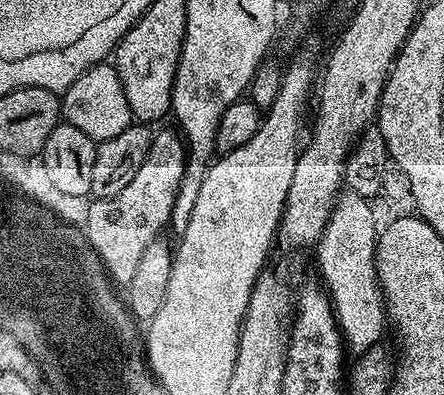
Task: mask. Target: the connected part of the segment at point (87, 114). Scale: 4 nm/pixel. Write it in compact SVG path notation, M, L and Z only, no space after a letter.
M110 61L100 62L88 69L72 81L67 91L61 92L60 115L65 122L76 125L80 133L88 133L88 137L92 137L97 144L108 137L116 137L116 133L124 133L124 129L135 122L128 97L124 97L124 85L120 85L118 70Z

